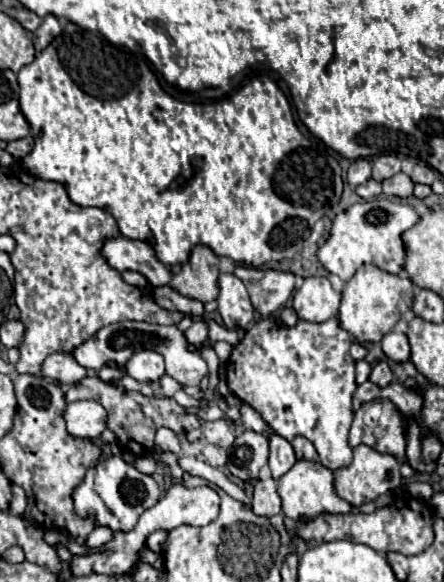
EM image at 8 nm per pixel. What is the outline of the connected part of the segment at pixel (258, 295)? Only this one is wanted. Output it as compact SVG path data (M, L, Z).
M235 267L235 275L245 283L253 307L263 315L275 315L295 289L295 275L277 269Z

